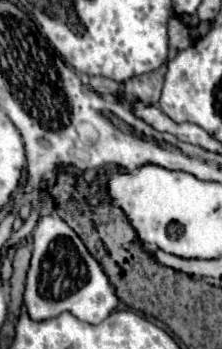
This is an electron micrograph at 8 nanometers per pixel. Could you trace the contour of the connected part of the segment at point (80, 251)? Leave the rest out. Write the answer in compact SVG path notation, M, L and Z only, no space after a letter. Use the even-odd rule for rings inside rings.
M40 217L32 237L32 263L28 271L24 305L32 319L52 319L64 311L86 323L102 323L120 299L100 263L86 249L82 239L60 217Z

